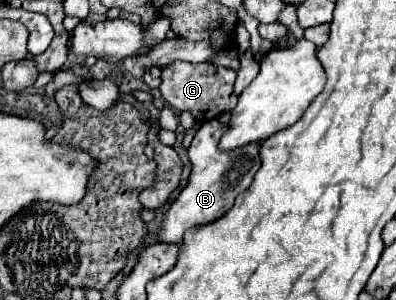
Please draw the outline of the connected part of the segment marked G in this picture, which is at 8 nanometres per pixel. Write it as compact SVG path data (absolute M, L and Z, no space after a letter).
M174 61L166 67L162 67L162 83L160 91L166 101L178 109L178 111L188 111L194 117L202 117L202 121L210 121L214 117L220 117L226 111L232 111L236 107L238 97L234 95L234 85L236 81L236 71L226 69L226 67L216 67L212 63L188 63L188 61Z

